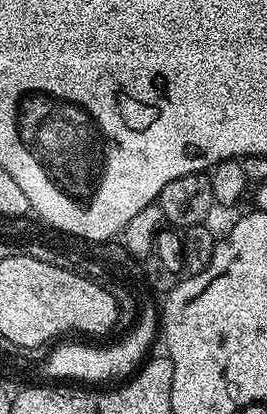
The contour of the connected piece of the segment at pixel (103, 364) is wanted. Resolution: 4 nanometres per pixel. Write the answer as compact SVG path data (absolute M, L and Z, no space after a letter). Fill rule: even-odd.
M154 311L140 317L138 325L126 337L122 336L117 342L97 347L91 347L88 343L84 343L81 348L70 348L65 342L59 343L57 345L58 352L45 355L46 372L54 379L51 381L81 382L86 386L97 385L94 384L97 380L125 381L127 378L133 377L143 361L147 359L148 353L151 351L151 349L149 350L150 343L153 342L154 336L156 340L159 332L160 316L157 311Z

